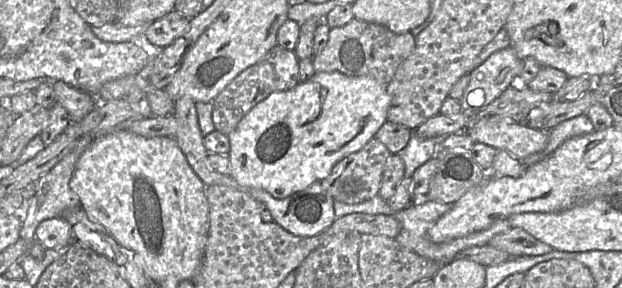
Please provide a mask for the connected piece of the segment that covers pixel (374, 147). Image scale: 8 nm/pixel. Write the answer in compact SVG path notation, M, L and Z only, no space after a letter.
M373 138L360 150L338 161L330 174L320 182L334 200L346 204L364 202L378 194L386 161L390 155L387 147Z

